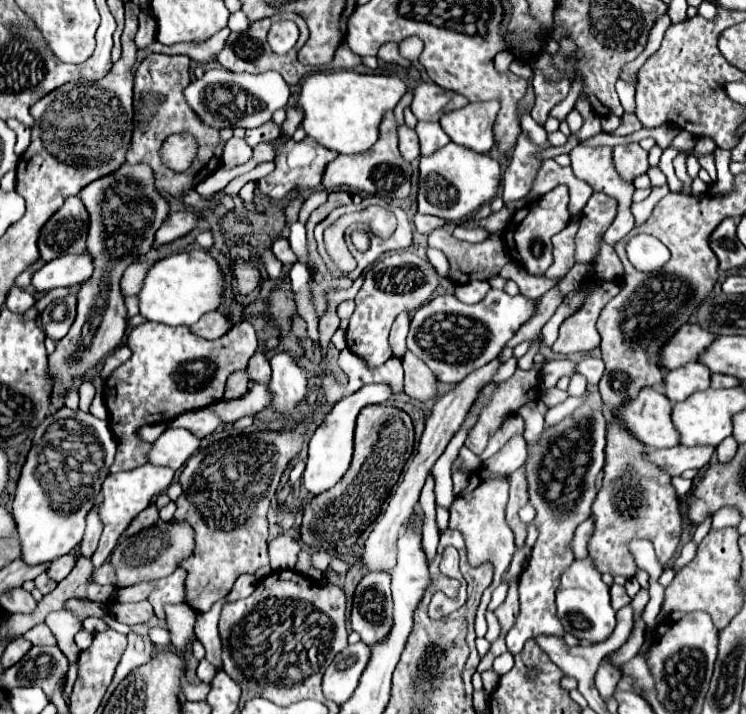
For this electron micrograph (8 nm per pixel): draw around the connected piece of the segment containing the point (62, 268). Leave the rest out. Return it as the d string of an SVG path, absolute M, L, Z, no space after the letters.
M85 252L81 256L59 256L47 262L41 270L37 270L31 278L31 286L35 292L49 292L53 288L69 288L85 282L93 272L91 256Z

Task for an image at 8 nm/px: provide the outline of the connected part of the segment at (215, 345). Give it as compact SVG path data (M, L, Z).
M145 322L137 328L131 330L127 338L127 346L131 348L133 356L121 364L107 380L105 380L105 406L109 410L109 422L111 430L117 438L117 456L111 466L111 472L121 472L121 470L133 470L143 464L147 464L147 452L150 452L152 444L143 442L139 434L139 428L145 424L167 424L175 416L191 410L201 410L207 408L215 402L221 400L223 390L225 390L225 380L229 374L243 370L249 362L249 358L257 350L257 338L255 330L249 322L239 322L235 324L223 338L219 340L205 340L201 336L195 336L187 326L165 326L157 322Z

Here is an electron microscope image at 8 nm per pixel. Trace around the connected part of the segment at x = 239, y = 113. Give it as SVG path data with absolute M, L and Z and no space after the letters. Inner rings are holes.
M213 68L203 74L203 78L193 80L185 88L185 98L195 114L213 128L225 126L243 126L243 128L257 128L271 120L273 112L285 108L289 104L289 86L277 72L265 74L235 74L225 68Z

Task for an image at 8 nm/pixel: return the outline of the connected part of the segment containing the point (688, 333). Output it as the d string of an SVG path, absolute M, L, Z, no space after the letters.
M685 324L661 350L661 366L673 370L687 362L697 362L699 352L705 352L713 340L717 340L717 334L705 332L699 324Z

